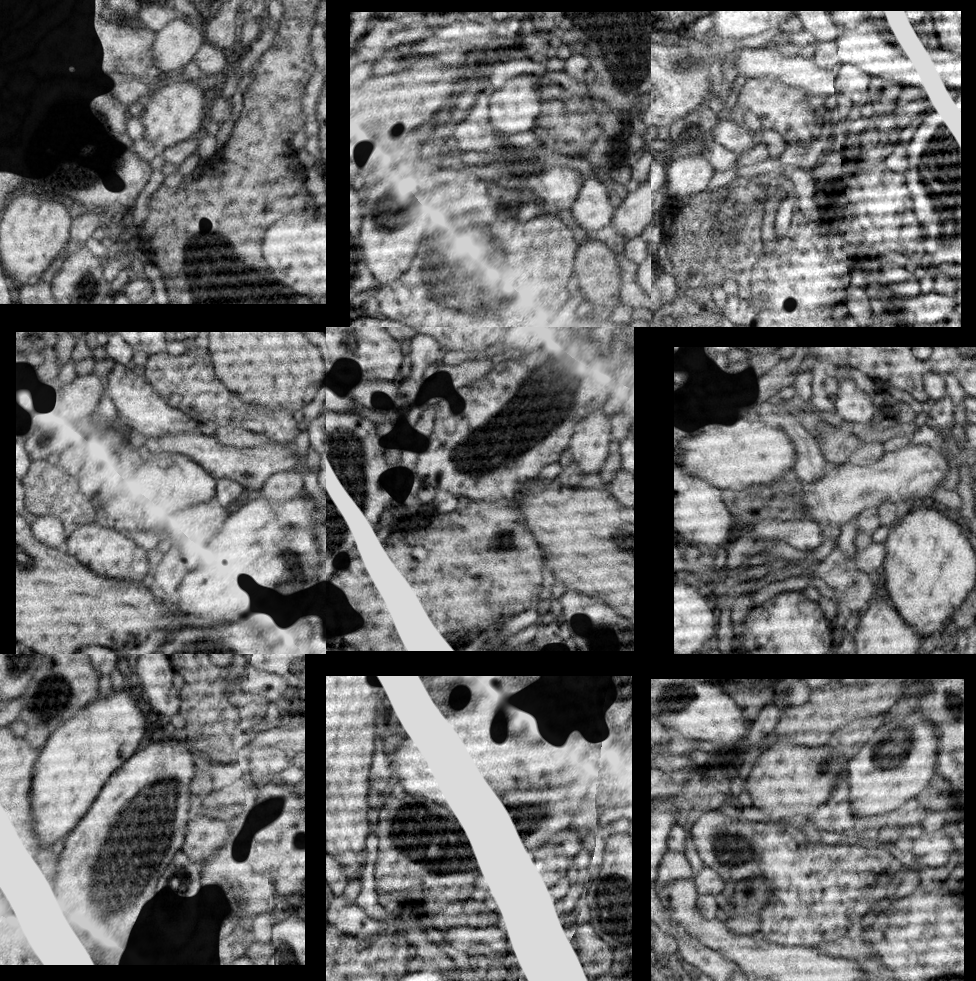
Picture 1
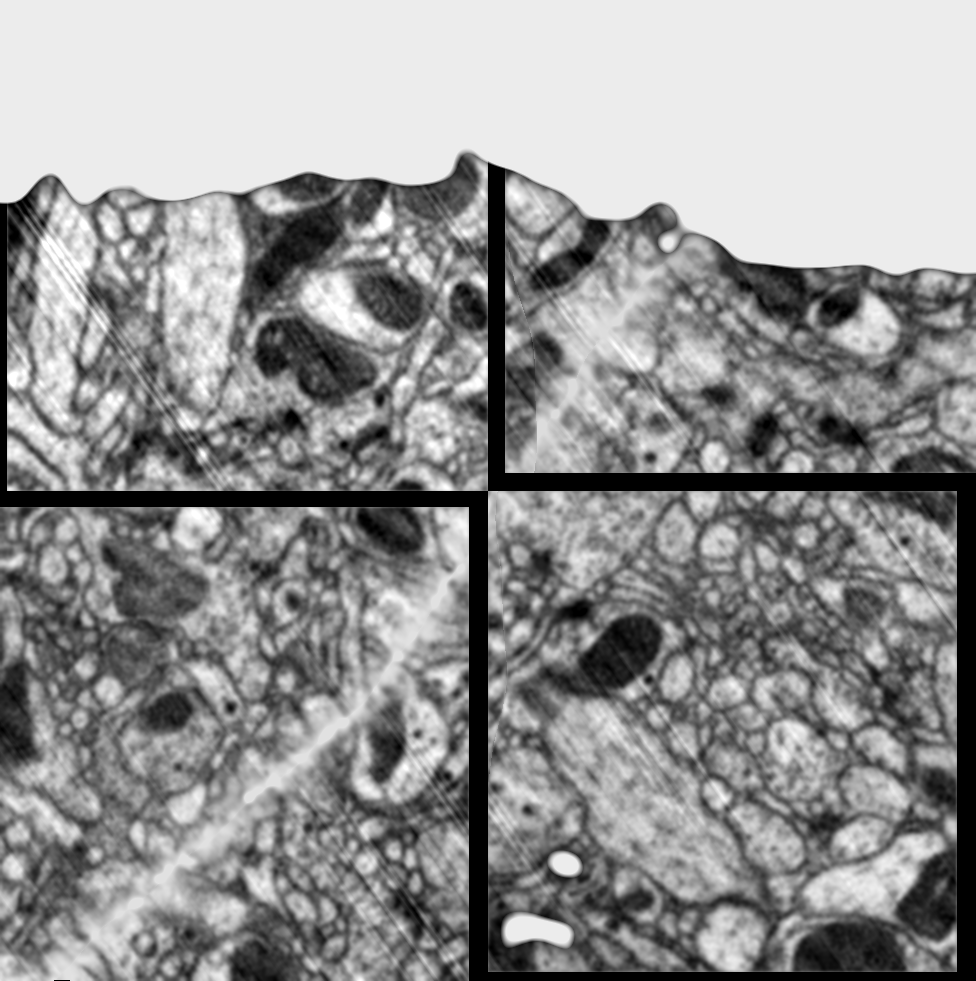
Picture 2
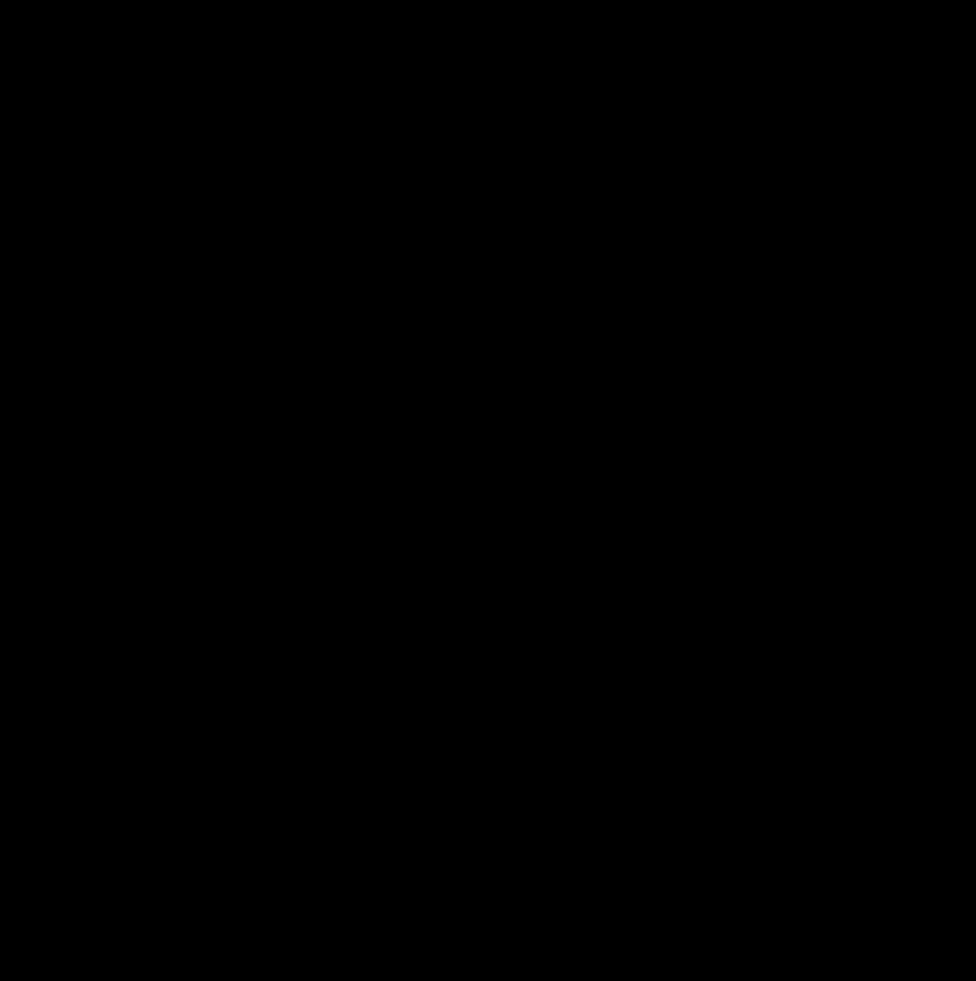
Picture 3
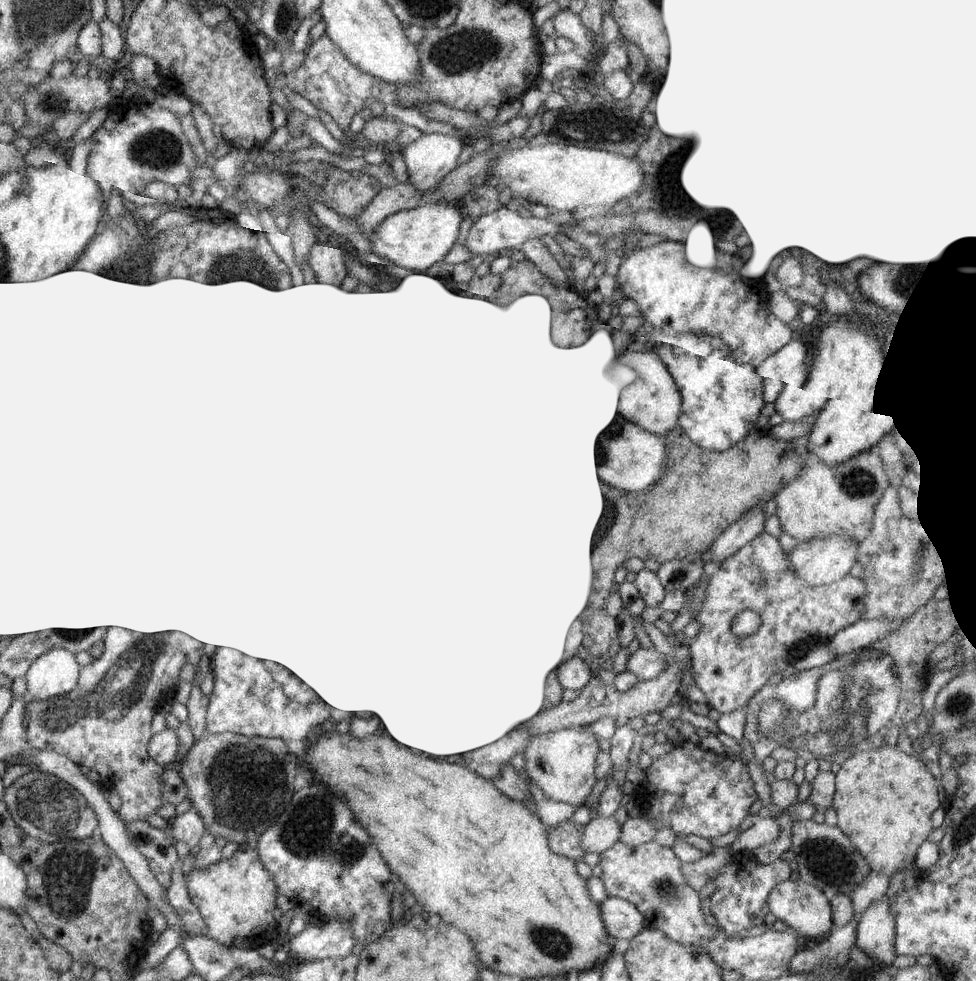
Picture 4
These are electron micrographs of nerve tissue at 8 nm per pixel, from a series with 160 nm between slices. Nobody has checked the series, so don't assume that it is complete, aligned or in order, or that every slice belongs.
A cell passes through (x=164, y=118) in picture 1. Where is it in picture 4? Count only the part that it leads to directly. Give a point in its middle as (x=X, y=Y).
(x=415, y=240)

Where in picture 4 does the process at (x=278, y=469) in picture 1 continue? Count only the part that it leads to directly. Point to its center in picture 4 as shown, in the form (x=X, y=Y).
(x=765, y=831)

